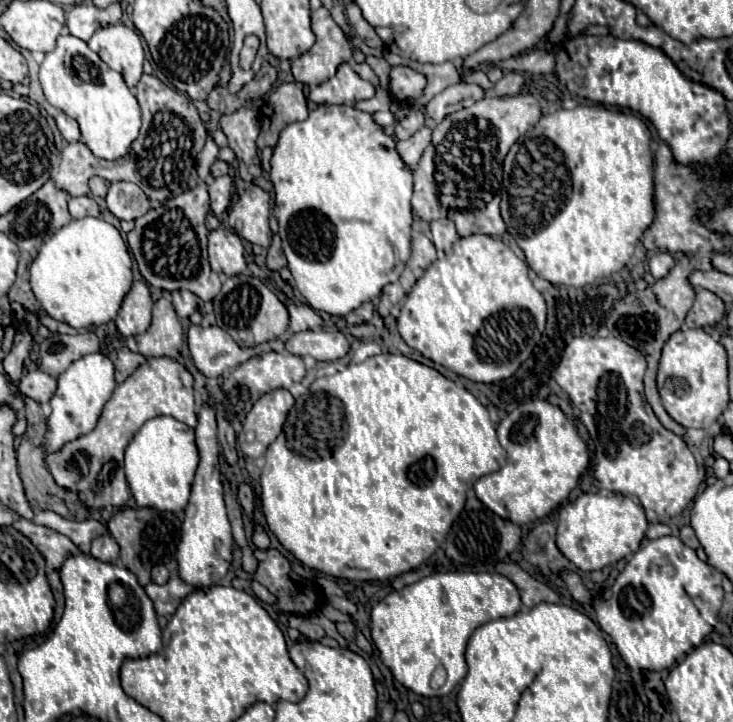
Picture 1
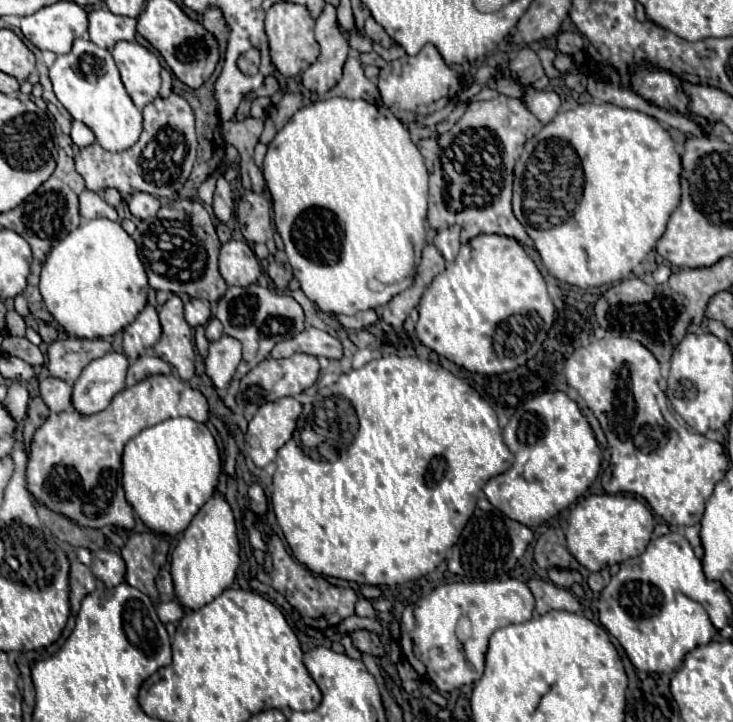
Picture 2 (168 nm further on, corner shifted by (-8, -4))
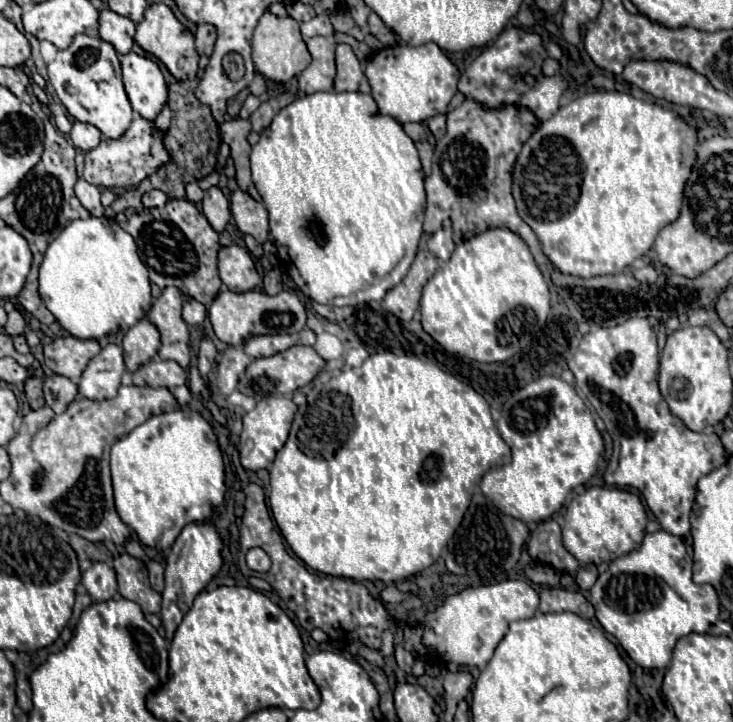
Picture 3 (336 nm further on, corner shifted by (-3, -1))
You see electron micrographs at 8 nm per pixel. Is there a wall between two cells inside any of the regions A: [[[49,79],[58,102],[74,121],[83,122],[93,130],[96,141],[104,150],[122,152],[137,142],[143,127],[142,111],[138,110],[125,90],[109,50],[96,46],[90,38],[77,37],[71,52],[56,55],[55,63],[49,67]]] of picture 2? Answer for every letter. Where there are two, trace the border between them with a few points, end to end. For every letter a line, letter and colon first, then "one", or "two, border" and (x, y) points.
A: one

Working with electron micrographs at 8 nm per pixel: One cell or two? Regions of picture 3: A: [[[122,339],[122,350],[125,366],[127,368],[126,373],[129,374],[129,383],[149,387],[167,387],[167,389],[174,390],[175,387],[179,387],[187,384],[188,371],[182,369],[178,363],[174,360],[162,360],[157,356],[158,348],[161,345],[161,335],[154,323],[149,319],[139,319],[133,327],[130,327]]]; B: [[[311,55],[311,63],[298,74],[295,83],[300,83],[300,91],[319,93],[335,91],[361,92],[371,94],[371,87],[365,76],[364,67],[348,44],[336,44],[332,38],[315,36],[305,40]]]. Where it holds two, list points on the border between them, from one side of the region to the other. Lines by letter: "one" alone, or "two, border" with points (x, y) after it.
A: two, border (156, 356), (140, 364), (129, 374)
B: two, border (337, 44), (334, 56), (336, 73), (333, 78), (333, 89)

